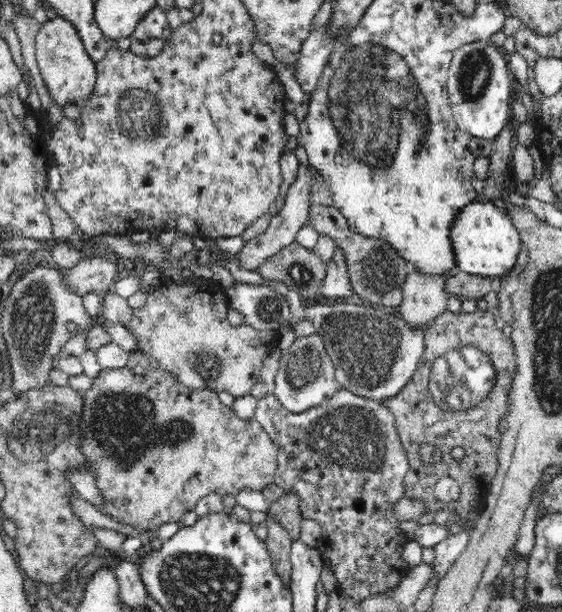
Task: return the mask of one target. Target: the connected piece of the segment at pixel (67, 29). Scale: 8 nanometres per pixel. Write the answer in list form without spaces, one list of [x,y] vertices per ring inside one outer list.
[[[57,16],[41,24],[36,36],[36,61],[51,98],[61,109],[65,104],[77,104],[81,109],[90,100],[98,77],[96,62],[68,20]]]

